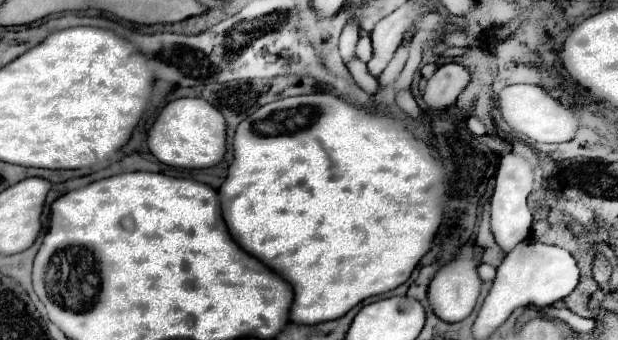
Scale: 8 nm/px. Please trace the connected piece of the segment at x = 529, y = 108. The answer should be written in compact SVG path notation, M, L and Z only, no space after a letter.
M511 85L499 93L499 107L503 119L519 133L539 143L565 143L571 141L579 129L577 115L565 107L561 101L553 99L539 85Z

